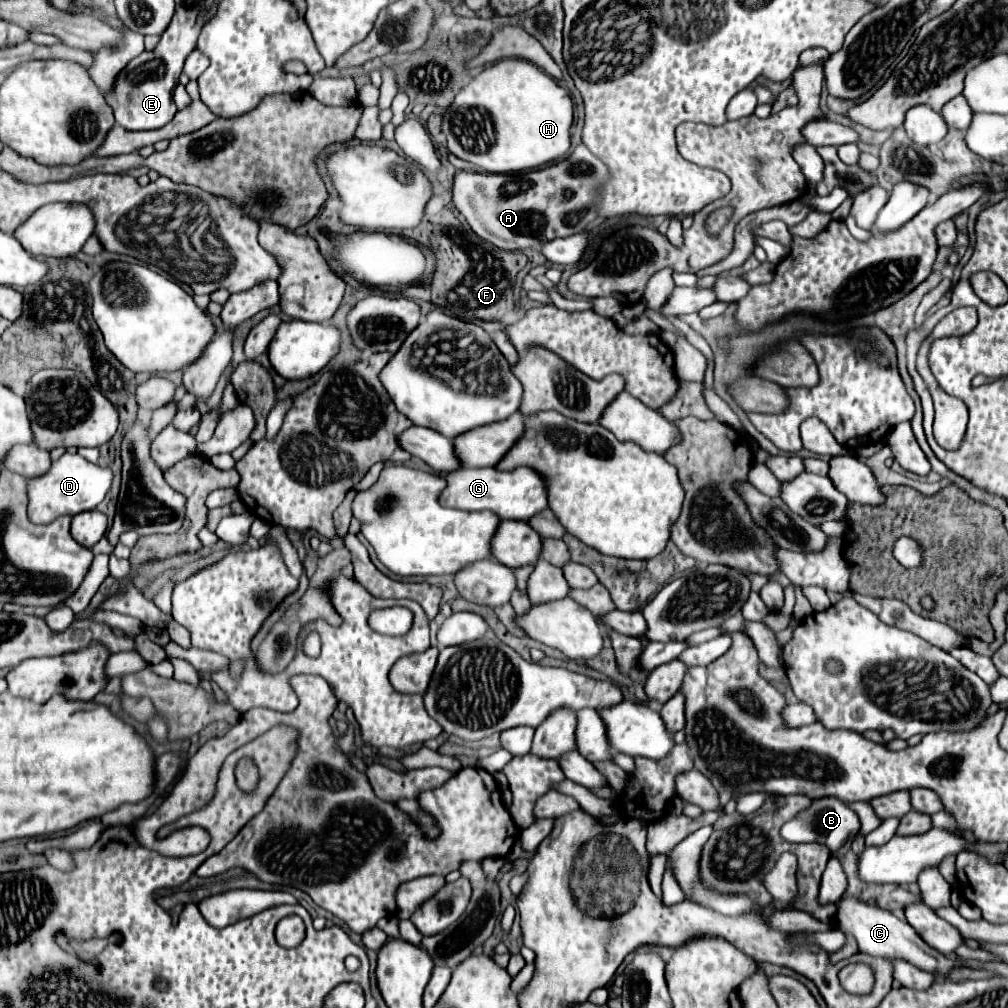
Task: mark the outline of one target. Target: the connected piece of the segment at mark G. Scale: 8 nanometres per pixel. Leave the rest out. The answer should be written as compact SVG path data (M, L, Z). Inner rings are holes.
M463 468L455 476L447 476L447 492L443 494L443 506L459 508L467 512L491 510L509 520L531 520L549 508L547 480L533 468L515 468L513 472L501 472L497 468Z

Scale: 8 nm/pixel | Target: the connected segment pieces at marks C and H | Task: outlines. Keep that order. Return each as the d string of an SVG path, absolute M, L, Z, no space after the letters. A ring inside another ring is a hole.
M845 896L843 900L837 902L837 908L841 912L841 922L839 922L841 930L857 940L859 952L863 952L863 954L879 956L879 958L903 958L903 960L909 960L911 964L915 964L927 972L937 972L941 976L957 966L955 962L947 960L941 952L927 946L919 938L919 934L911 928L909 922L899 920L889 910L883 910L877 904L863 902L857 896Z
M521 58L499 60L493 66L481 70L457 96L453 108L443 114L443 134L447 136L447 148L461 160L475 164L485 172L519 172L529 168L539 168L551 160L567 154L571 146L571 124L573 124L573 102L569 94L557 86L557 82L547 76L535 64Z

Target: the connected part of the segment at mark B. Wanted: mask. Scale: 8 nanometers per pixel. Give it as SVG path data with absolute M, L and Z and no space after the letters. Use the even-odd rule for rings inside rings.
M825 796L825 798L815 798L809 808L805 808L795 818L785 822L781 828L781 836L787 842L819 842L827 846L831 854L835 854L845 844L845 840L849 836L855 836L859 830L861 830L859 816L843 800L835 796Z

